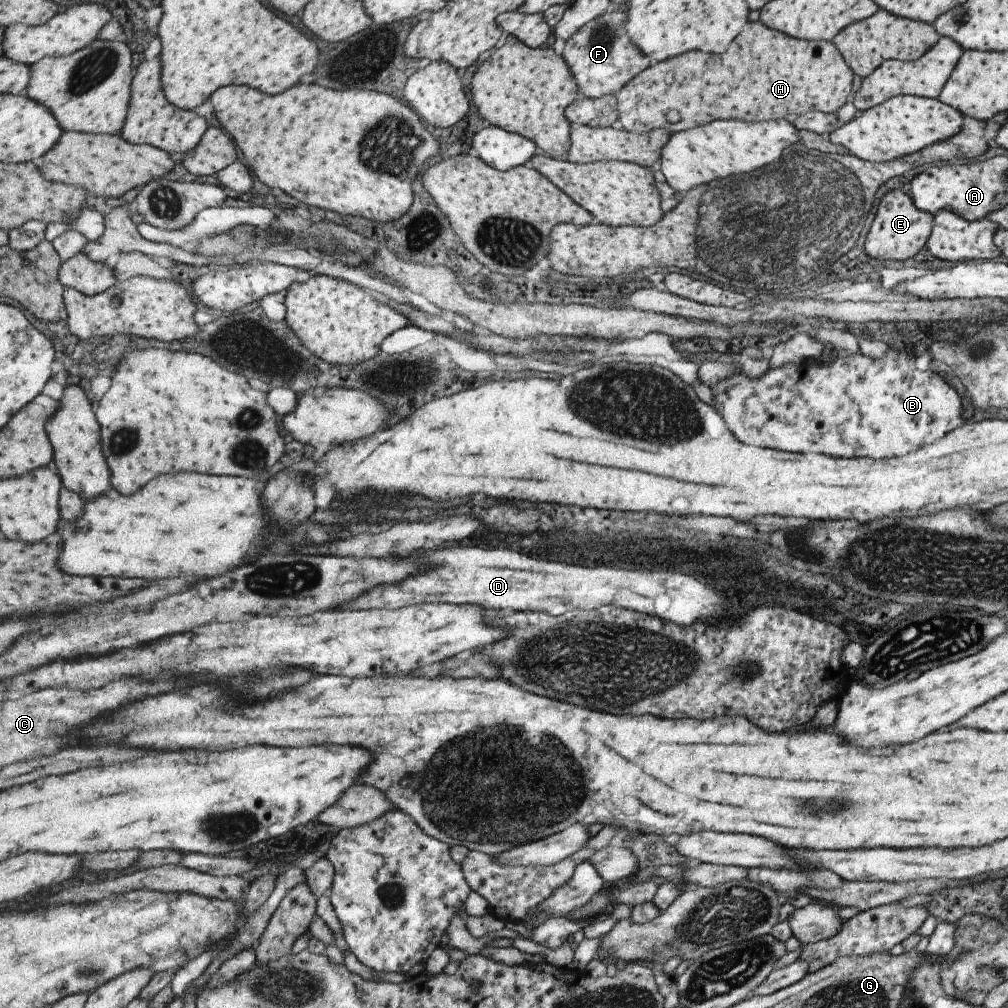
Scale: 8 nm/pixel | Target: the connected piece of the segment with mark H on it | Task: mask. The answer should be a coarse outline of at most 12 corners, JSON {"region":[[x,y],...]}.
{"region":[[747,21],[723,54],[651,63],[626,131],[779,120],[849,102],[831,41]]}

